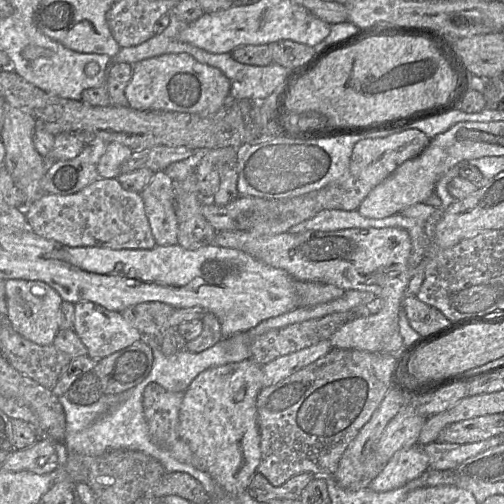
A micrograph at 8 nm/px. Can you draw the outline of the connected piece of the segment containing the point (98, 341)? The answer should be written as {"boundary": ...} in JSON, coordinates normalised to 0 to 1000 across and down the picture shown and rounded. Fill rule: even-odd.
{"boundary":[[[181,597],[149,603],[147,657],[173,688],[175,704],[196,714],[280,675],[284,665],[240,619],[220,617]]]}

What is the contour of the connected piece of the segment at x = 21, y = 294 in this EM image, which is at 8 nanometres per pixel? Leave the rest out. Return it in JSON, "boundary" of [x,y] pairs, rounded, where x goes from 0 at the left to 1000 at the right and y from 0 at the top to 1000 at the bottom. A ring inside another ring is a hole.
{"boundary":[[[18,554],[10,558],[10,587],[24,651],[67,681],[103,683],[119,653],[119,611],[125,593],[117,581],[85,558]]]}

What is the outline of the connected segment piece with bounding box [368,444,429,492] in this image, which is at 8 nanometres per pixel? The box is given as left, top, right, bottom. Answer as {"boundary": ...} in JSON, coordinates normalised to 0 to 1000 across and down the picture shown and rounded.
{"boundary":[[[833,883],[788,895],[730,966],[744,976],[768,976],[800,966],[851,931],[851,911]]]}

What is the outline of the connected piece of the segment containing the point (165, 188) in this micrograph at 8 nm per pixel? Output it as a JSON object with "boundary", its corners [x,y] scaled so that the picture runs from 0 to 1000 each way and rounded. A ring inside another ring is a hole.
{"boundary":[[[313,337],[278,383],[312,488],[353,484],[347,381],[349,363],[325,337]]]}

